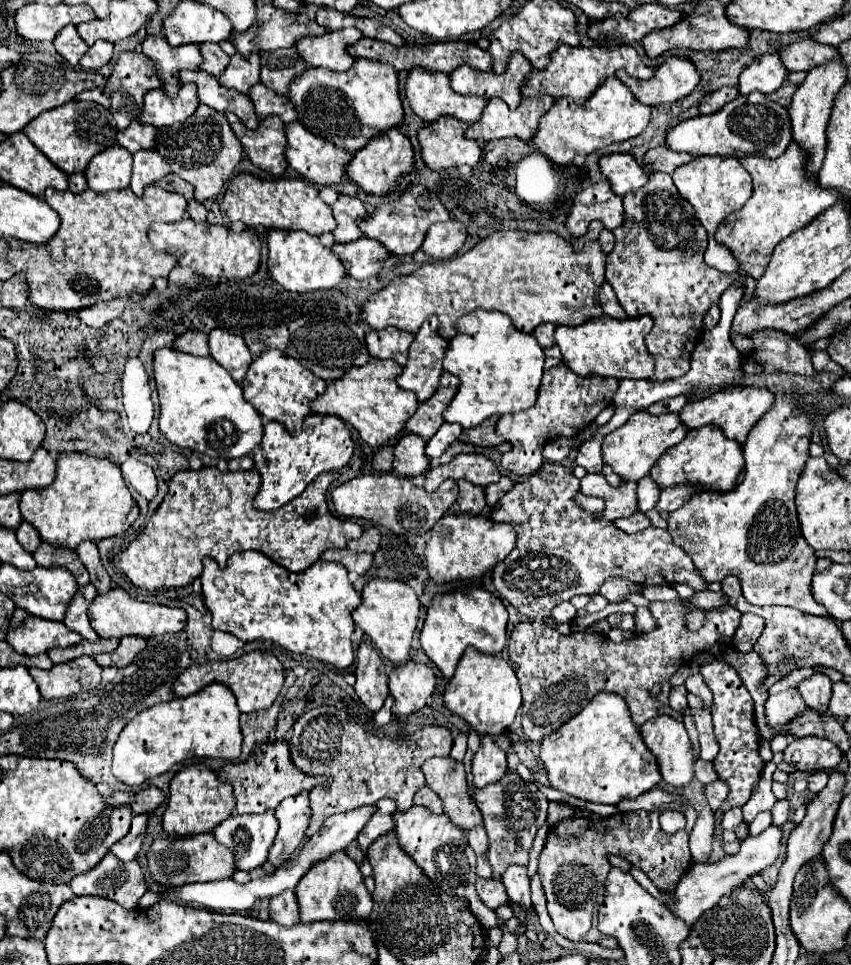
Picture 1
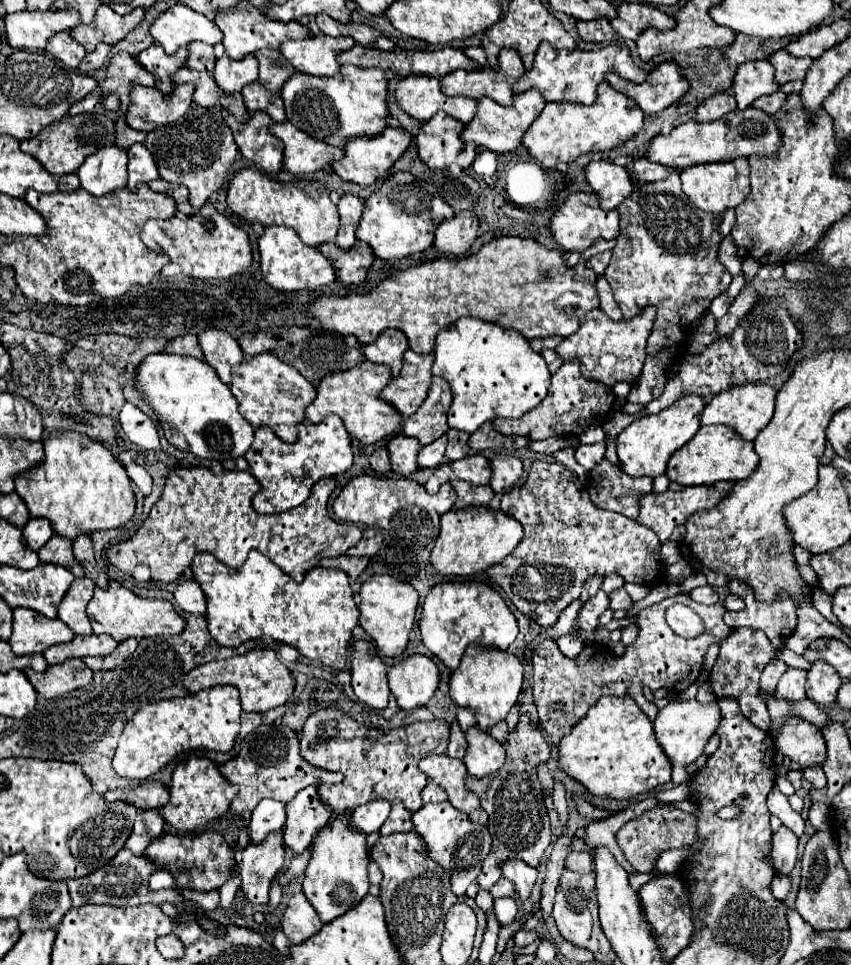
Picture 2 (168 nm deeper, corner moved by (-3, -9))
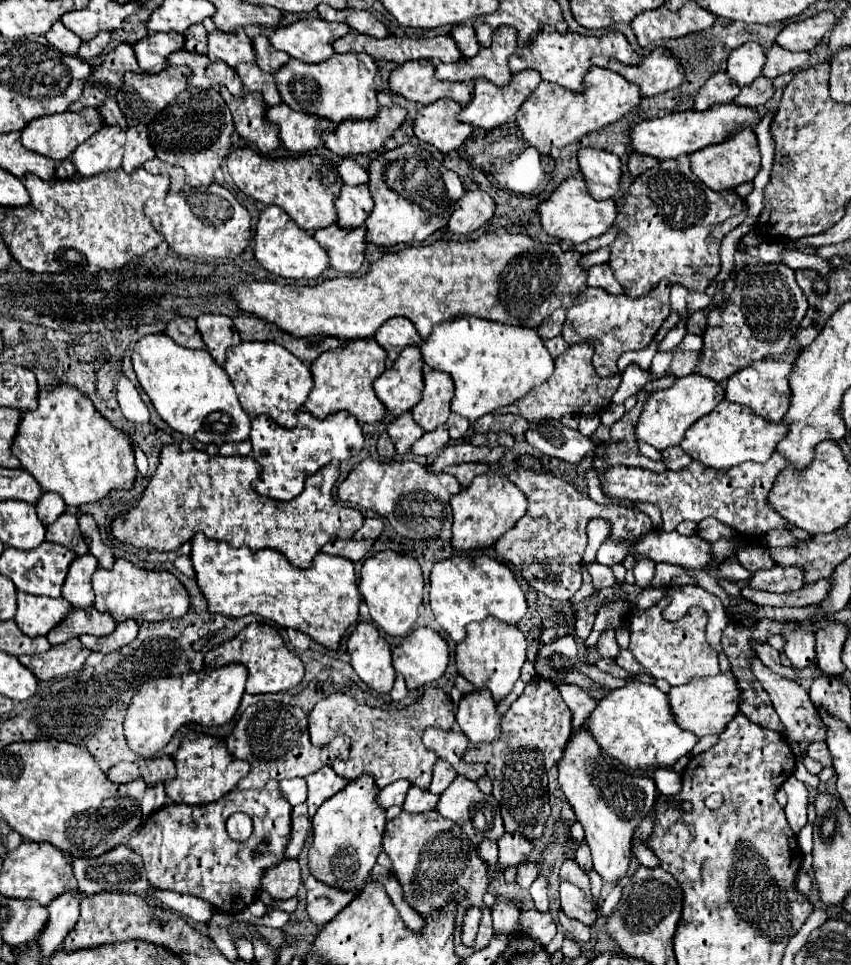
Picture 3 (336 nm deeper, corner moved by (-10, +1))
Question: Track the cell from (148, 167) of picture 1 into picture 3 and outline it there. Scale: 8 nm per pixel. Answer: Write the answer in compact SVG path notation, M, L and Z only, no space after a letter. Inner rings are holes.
M144 125L130 127L126 133L128 133L128 139L126 139L126 151L124 151L122 169L124 169L126 173L130 173L130 171L134 171L136 167L142 167L146 161L154 159L156 153L154 153L154 149L150 147L148 133L146 133L146 127L144 127Z

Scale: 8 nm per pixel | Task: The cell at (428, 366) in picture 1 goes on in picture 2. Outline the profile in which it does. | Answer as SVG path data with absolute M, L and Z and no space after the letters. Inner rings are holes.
M407 349L399 377L393 377L379 397L387 399L405 417L411 417L421 407L431 387L431 367L433 353L419 355L413 349Z

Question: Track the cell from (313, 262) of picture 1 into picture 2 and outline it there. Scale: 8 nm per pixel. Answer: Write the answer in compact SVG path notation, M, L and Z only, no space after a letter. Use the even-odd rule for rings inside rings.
M279 225L265 227L265 233L259 237L259 253L261 253L261 271L263 279L277 291L301 291L331 285L337 275L331 263L317 247L309 247L301 243L295 231Z

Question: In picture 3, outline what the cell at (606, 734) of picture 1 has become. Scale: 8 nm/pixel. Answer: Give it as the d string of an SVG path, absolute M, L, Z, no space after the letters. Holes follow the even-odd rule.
M628 681L624 687L610 691L604 699L600 699L596 709L588 717L588 729L598 745L602 745L602 751L606 755L634 769L672 767L698 743L698 737L694 733L678 727L670 711L668 695L662 693L656 685L638 681Z

